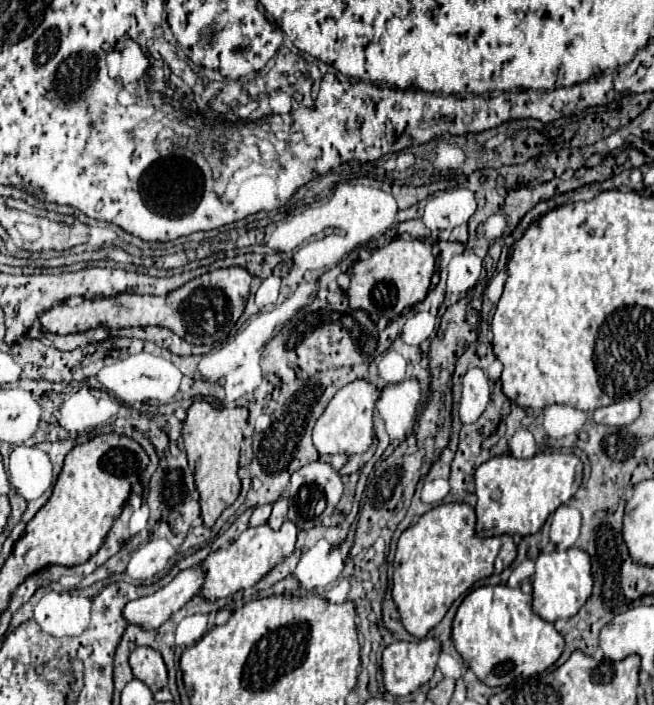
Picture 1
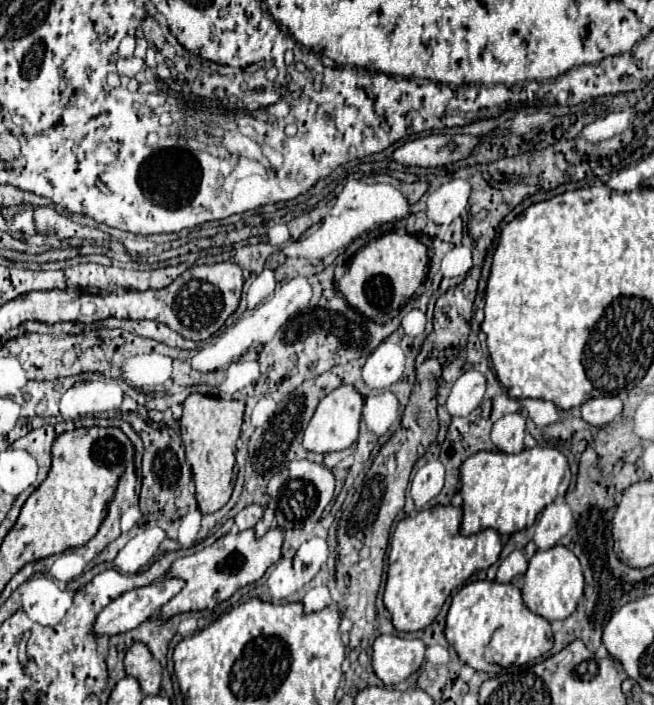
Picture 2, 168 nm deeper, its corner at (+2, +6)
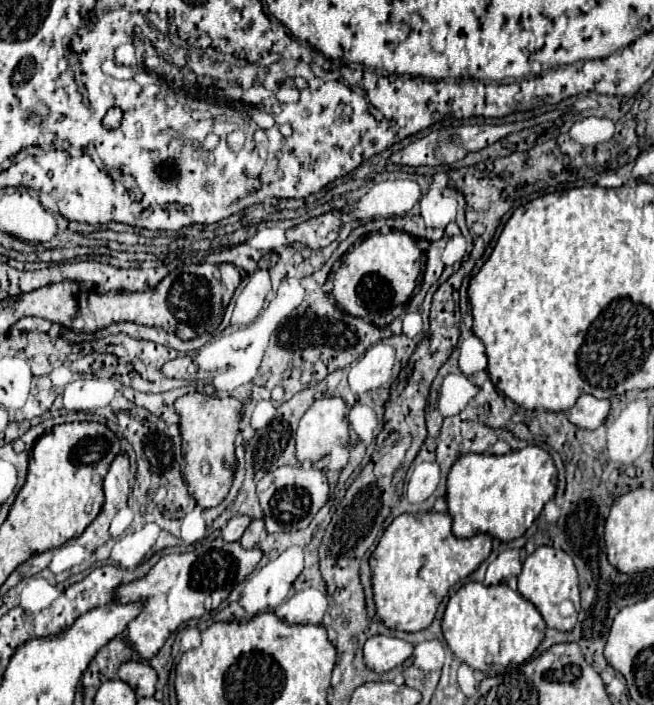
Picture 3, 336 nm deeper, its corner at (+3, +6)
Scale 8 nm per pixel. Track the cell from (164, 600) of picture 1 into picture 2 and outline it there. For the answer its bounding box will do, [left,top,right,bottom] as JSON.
[93,579,185,637]

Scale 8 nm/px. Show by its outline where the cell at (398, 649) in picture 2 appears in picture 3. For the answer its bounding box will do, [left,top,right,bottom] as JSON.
[364,635,414,673]

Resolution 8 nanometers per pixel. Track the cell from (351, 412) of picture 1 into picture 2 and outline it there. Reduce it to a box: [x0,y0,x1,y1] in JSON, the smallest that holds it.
[303,385,363,453]

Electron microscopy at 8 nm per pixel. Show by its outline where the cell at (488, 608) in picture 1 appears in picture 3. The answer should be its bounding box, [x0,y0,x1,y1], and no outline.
[442,583,546,673]

